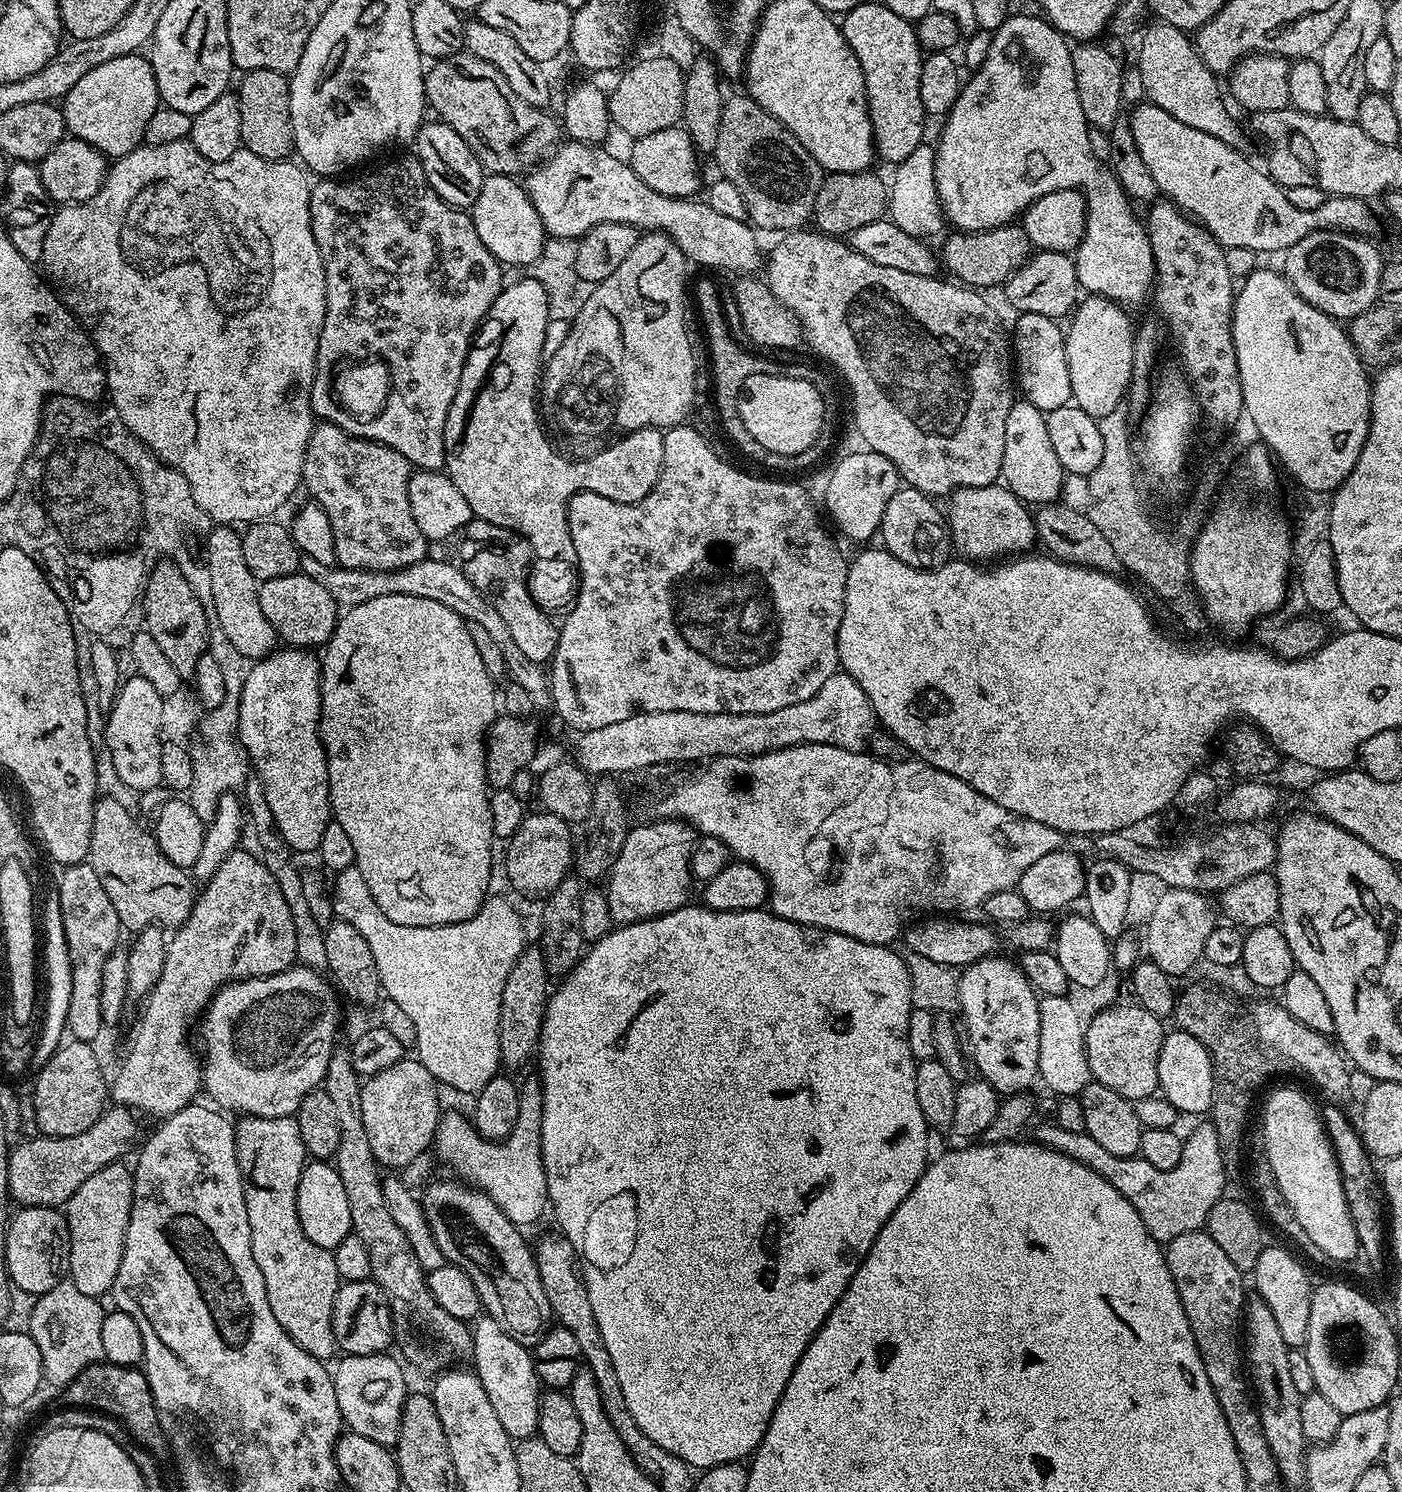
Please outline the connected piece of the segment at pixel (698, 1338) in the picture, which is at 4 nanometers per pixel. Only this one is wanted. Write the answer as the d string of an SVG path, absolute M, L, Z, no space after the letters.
M685 906L649 920L613 927L581 955L576 967L563 977L561 984L564 985L549 995L538 1045L538 1079L542 1085L542 1162L546 1170L550 1212L556 1215L556 1220L560 1223L559 1231L571 1242L577 1257L582 1261L586 1294L590 1294L590 1310L594 1310L598 1334L602 1334L602 1342L606 1342L606 1350L610 1353L610 1362L614 1362L614 1371L618 1374L626 1409L630 1410L630 1418L634 1418L642 1434L656 1442L662 1450L670 1451L693 1470L707 1470L716 1464L747 1461L762 1442L774 1410L784 1396L786 1382L790 1382L790 1374L794 1374L794 1366L798 1366L806 1346L810 1346L814 1334L824 1325L830 1310L834 1310L834 1306L842 1298L850 1278L854 1278L864 1255L868 1253L870 1246L874 1246L890 1214L898 1210L902 1198L906 1198L910 1190L914 1190L918 1178L928 1167L930 1129L918 1107L918 1094L914 1094L917 1061L913 1060L908 1045L908 1023L913 1010L910 974L899 951L891 952L893 949L883 944L858 942L858 938L827 932L825 928L811 929L812 940L808 940L809 933L805 925L784 920L770 910L751 908L741 912L715 912L712 908L703 906L692 907Z

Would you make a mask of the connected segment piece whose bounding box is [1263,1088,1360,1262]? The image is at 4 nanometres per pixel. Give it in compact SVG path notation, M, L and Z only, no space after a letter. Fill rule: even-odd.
M1276 1088L1269 1094L1268 1101L1264 1104L1264 1152L1263 1155L1278 1182L1278 1190L1282 1190L1290 1210L1294 1210L1294 1218L1298 1218L1302 1230L1306 1230L1310 1242L1318 1246L1321 1257L1329 1256L1332 1260L1343 1260L1343 1262L1355 1258L1360 1244L1358 1235L1355 1234L1354 1222L1351 1221L1346 1194L1343 1193L1339 1164L1332 1152L1332 1144L1328 1140L1321 1113L1317 1106L1315 1108L1298 1089Z

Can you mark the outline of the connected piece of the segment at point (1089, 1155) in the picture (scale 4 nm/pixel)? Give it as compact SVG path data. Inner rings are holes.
M1054 1122L1040 1125L1037 1123L1031 1129L1031 1132L1033 1131L1031 1139L1050 1150L1065 1152L1070 1158L1074 1158L1085 1164L1090 1170L1094 1170L1094 1174L1102 1174L1102 1178L1106 1178L1112 1191L1119 1194L1120 1198L1126 1201L1128 1207L1136 1211L1138 1218L1142 1218L1144 1230L1152 1235L1153 1241L1167 1242L1178 1238L1178 1234L1201 1231L1208 1223L1210 1210L1225 1195L1224 1159L1222 1158L1222 1150L1218 1146L1218 1134L1212 1123L1200 1123L1204 1124L1198 1125L1189 1136L1183 1137L1182 1158L1178 1158L1178 1166L1174 1166L1174 1170L1158 1170L1158 1166L1150 1166L1150 1162L1146 1162L1144 1157L1139 1154L1130 1157L1112 1157L1109 1151L1104 1150L1094 1138L1088 1136L1087 1132L1062 1130L1062 1126L1058 1126Z

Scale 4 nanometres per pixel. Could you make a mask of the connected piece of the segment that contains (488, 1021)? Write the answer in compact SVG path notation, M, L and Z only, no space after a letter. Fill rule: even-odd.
M354 866L335 873L330 884L332 910L337 920L350 922L366 938L374 953L374 962L378 962L378 974L383 995L398 1002L402 1011L414 1021L414 1056L430 1070L437 1085L446 1083L455 1089L477 1094L494 1079L502 1068L500 1043L498 1042L498 1018L502 1010L502 990L506 990L506 978L514 970L514 962L523 954L524 924L516 913L516 908L508 900L493 895L485 899L484 905L466 922L447 924L437 928L419 928L418 926L398 926L390 922L386 914L374 902L362 874Z

